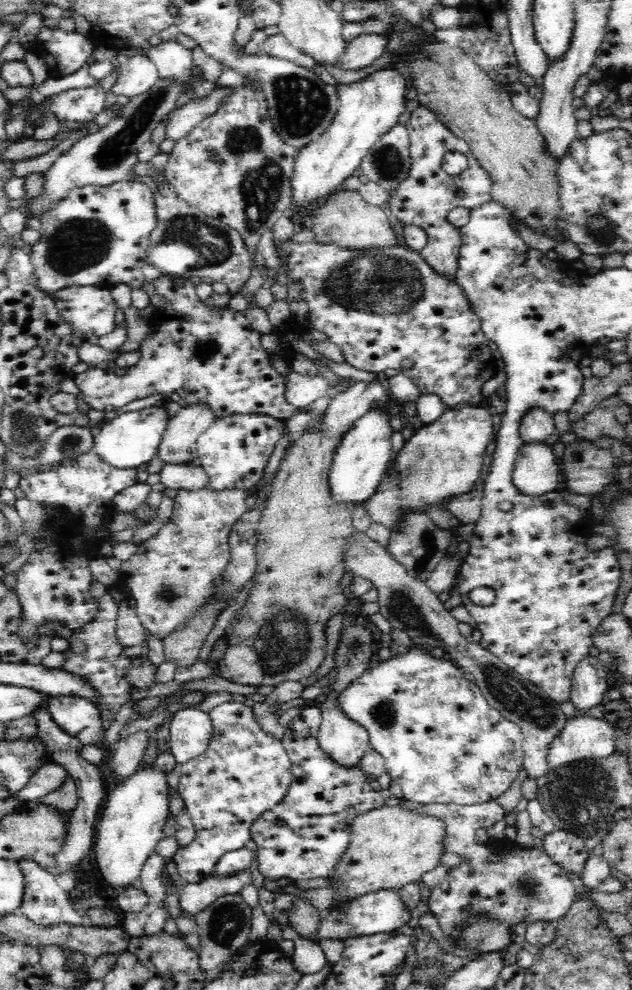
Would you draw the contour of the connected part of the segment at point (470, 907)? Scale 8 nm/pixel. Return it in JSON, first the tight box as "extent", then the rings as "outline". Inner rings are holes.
{"extent":[399,800,576,939],"outline":[[[402,800],[399,806],[411,814],[442,820],[446,827],[446,836],[443,837],[445,852],[462,857],[462,862],[449,868],[446,878],[431,888],[427,900],[429,912],[438,918],[440,928],[451,934],[452,939],[458,939],[459,935],[462,937],[465,925],[475,919],[511,928],[520,922],[530,925],[540,921],[555,925],[561,922],[562,916],[566,916],[576,900],[576,888],[568,875],[542,850],[516,848],[516,854],[502,854],[498,862],[488,862],[494,850],[474,842],[474,835],[478,828],[487,829],[506,815],[496,800],[478,804],[420,804]]]}

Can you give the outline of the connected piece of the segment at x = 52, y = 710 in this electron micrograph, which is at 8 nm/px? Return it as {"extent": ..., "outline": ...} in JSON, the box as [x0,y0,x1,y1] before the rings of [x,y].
{"extent":[47,694,105,745],"outline":[[[76,694],[47,696],[47,710],[66,734],[78,739],[83,745],[94,745],[105,732],[100,722],[100,711],[95,704]]]}

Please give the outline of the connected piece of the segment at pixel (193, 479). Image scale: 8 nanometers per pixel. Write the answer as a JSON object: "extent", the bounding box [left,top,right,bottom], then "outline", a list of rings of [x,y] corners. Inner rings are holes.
{"extent":[159,464,208,490],"outline":[[[166,464],[159,472],[161,483],[174,490],[203,490],[208,483],[207,473],[201,466],[189,464]]]}

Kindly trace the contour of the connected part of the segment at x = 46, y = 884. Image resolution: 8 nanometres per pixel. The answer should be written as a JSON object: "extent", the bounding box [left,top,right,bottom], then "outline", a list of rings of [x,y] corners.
{"extent":[18,858,86,926],"outline":[[[31,858],[18,860],[18,867],[24,875],[24,896],[22,896],[20,914],[39,926],[55,926],[65,923],[72,926],[86,926],[85,918],[81,916],[80,904],[73,896],[60,888],[56,877],[47,870],[40,868]]]}

